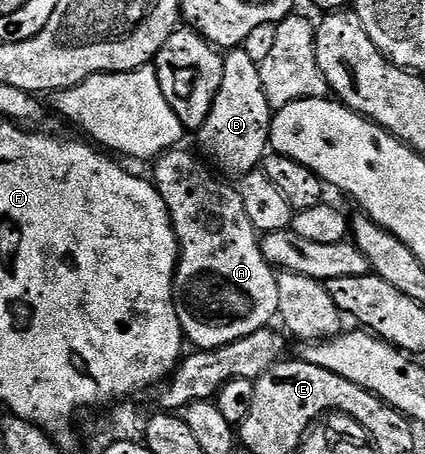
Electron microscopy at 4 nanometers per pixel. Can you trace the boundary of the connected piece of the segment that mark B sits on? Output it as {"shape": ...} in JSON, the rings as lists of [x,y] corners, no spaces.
{"shape":[[[244,48],[231,50],[225,56],[224,70],[222,71],[222,87],[214,99],[214,107],[210,107],[210,115],[206,123],[198,130],[200,145],[215,160],[213,168],[230,179],[239,179],[259,168],[270,149],[270,129],[274,110],[266,99],[266,91],[262,87],[262,75],[257,61],[246,55]]]}

